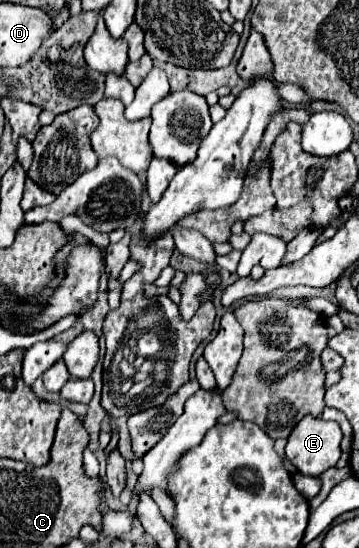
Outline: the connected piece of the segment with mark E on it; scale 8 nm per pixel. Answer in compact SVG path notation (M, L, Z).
M303 417L289 435L285 457L303 475L321 475L341 457L341 427L321 417Z

